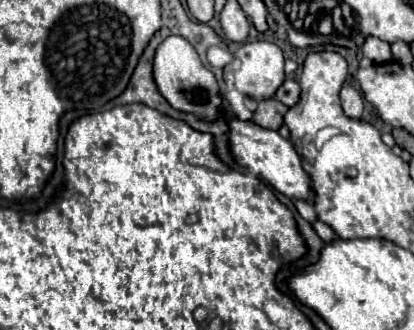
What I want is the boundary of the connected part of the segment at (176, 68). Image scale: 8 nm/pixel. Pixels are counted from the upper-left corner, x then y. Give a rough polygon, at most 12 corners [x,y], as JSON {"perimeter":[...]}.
{"perimeter":[[184,37],[158,47],[154,79],[174,109],[222,117],[216,77]]}

